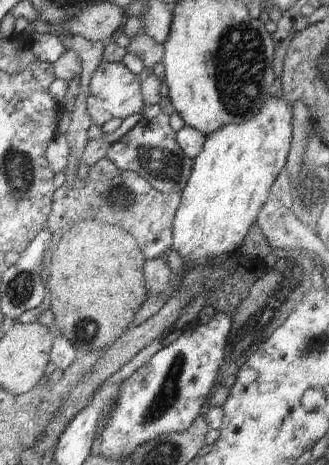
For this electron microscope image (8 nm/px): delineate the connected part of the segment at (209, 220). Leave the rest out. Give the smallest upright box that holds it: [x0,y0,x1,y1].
[172,94,293,267]

